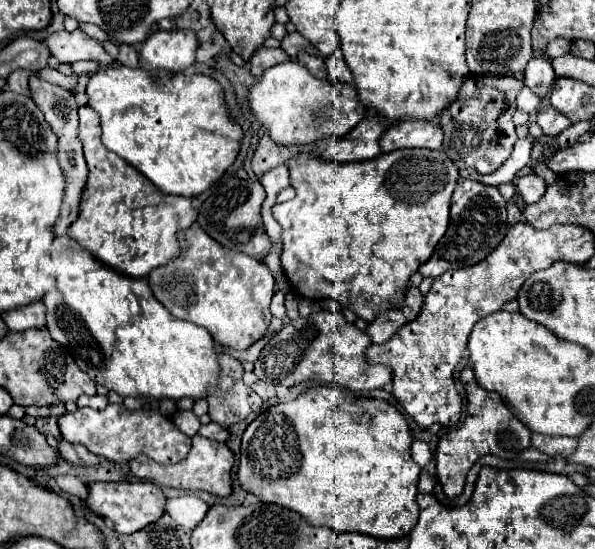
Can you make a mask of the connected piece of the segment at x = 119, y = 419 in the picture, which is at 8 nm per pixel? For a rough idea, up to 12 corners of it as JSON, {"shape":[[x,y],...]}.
{"shape":[[78,409],[58,419],[70,443],[128,463],[178,463],[190,437],[158,409]]}

